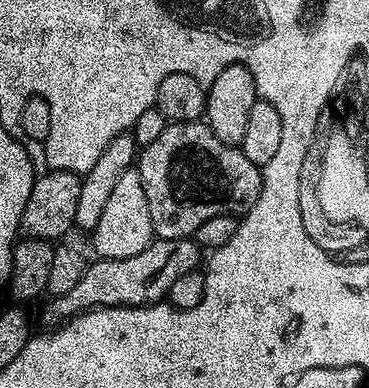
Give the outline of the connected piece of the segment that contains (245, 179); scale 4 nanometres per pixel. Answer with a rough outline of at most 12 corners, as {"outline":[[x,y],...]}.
{"outline":[[202,121],[136,158],[155,238],[258,202],[261,168]]}

